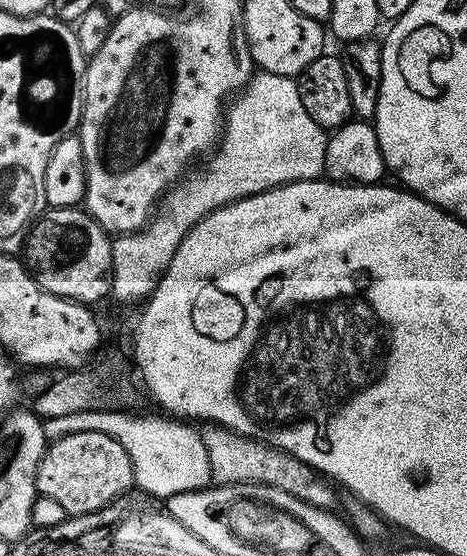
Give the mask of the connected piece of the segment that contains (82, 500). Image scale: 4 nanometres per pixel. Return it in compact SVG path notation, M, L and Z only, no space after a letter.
M80 432L51 441L38 465L39 495L56 500L68 516L97 515L97 510L112 505L121 494L134 489L132 460L124 448L104 432Z

